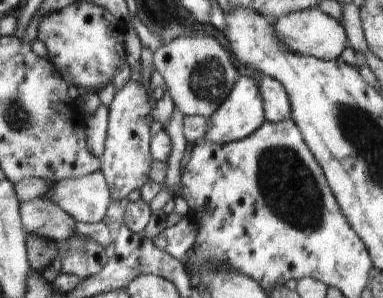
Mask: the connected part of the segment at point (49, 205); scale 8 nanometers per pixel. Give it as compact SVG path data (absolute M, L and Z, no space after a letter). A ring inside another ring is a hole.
M49 196L38 197L22 205L23 225L29 233L62 243L76 236L76 220Z

